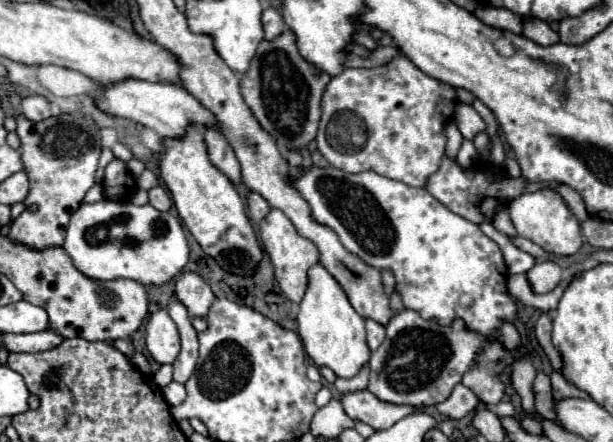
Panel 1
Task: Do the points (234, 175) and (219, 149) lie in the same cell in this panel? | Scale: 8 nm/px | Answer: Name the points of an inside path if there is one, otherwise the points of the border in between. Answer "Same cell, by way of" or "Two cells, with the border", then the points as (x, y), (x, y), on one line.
Same cell, by way of (219, 163)

